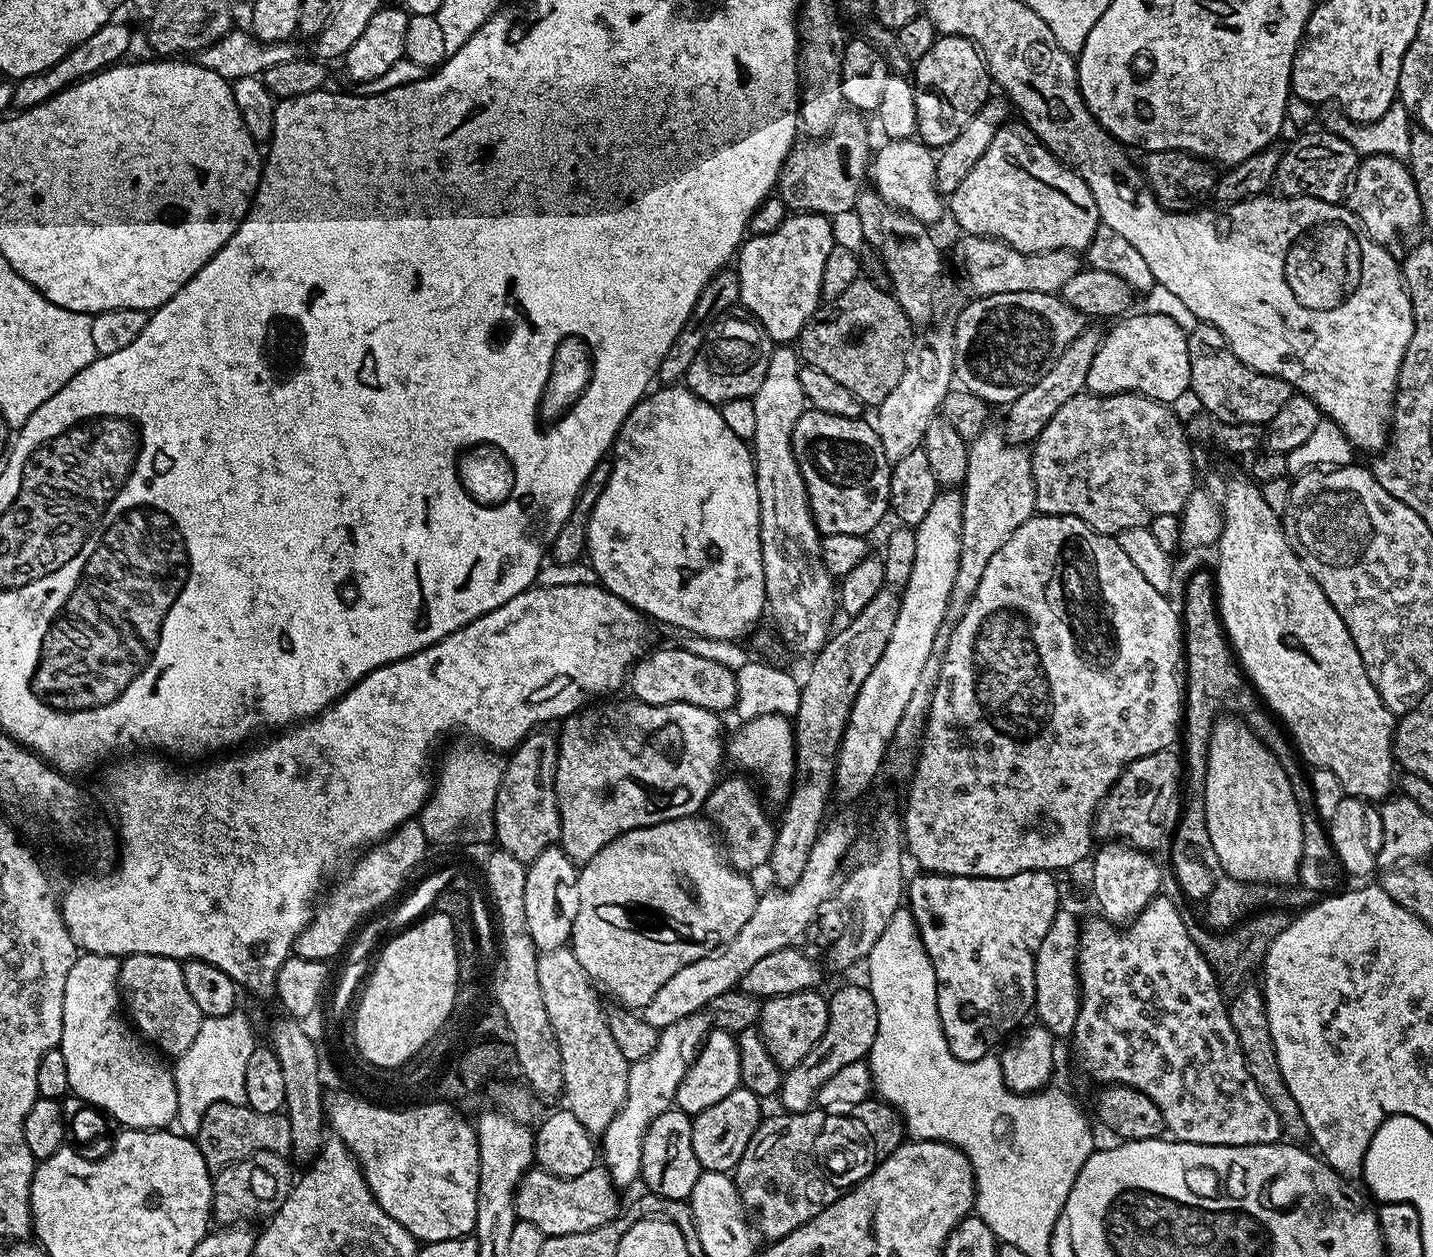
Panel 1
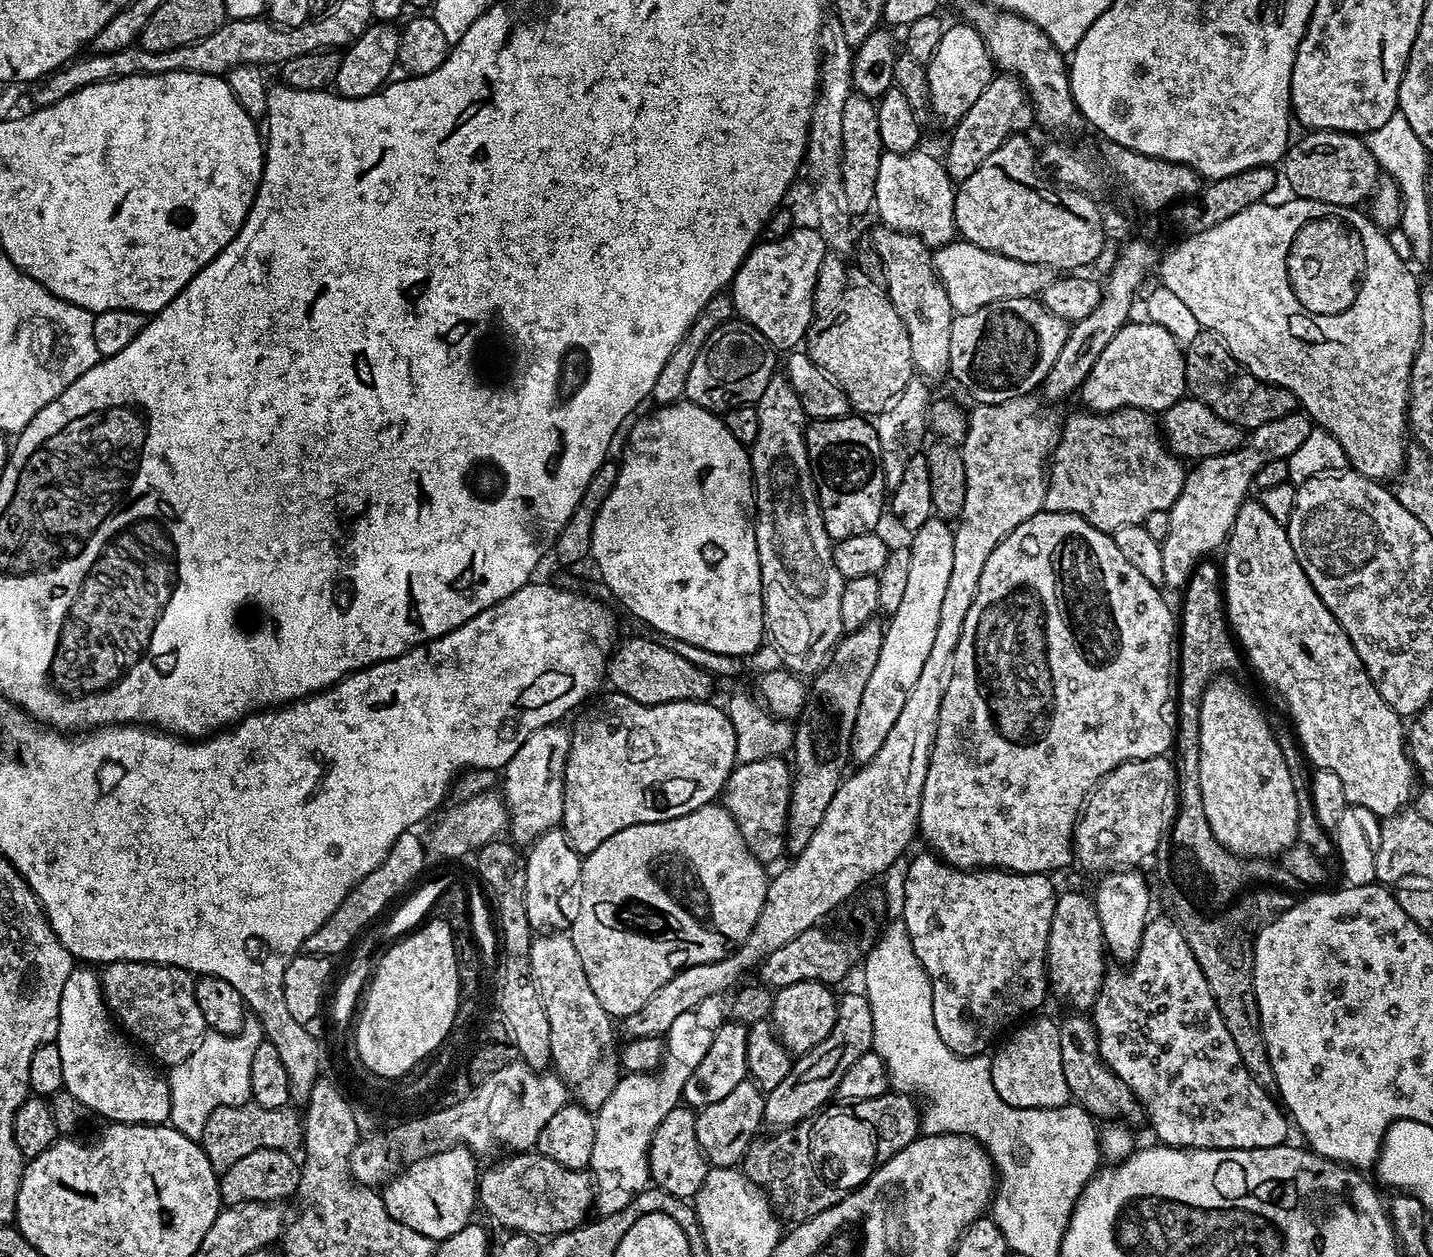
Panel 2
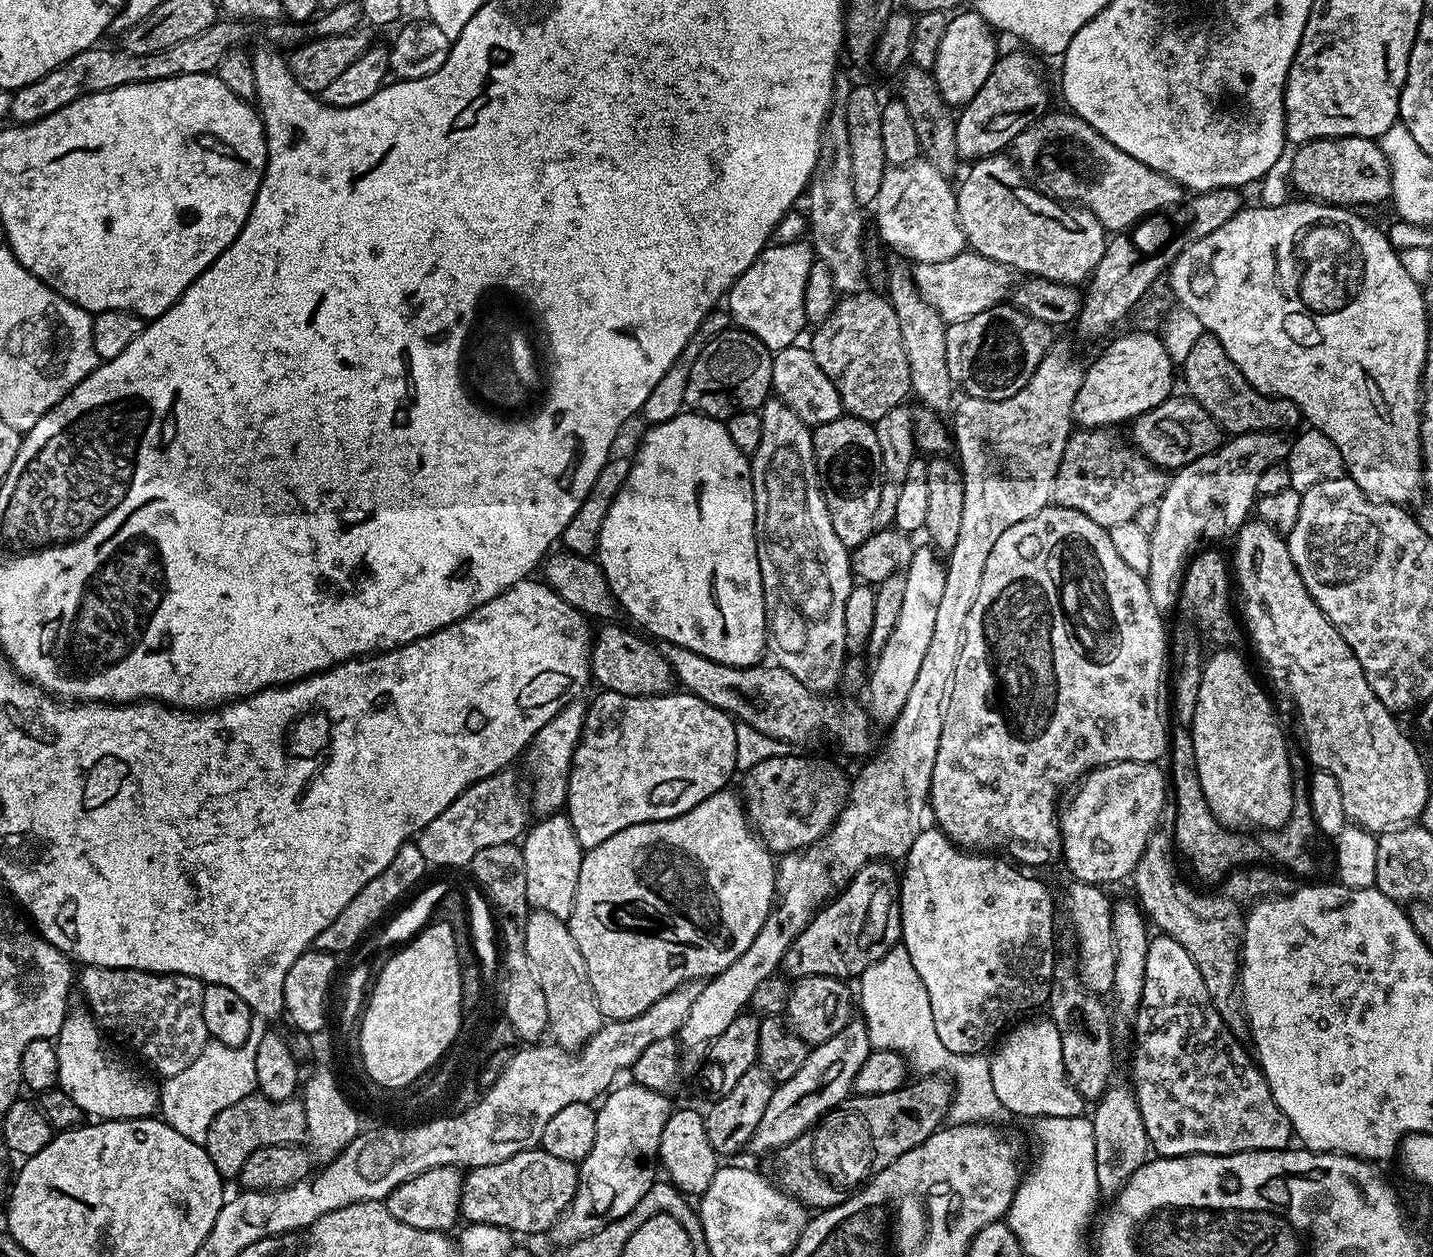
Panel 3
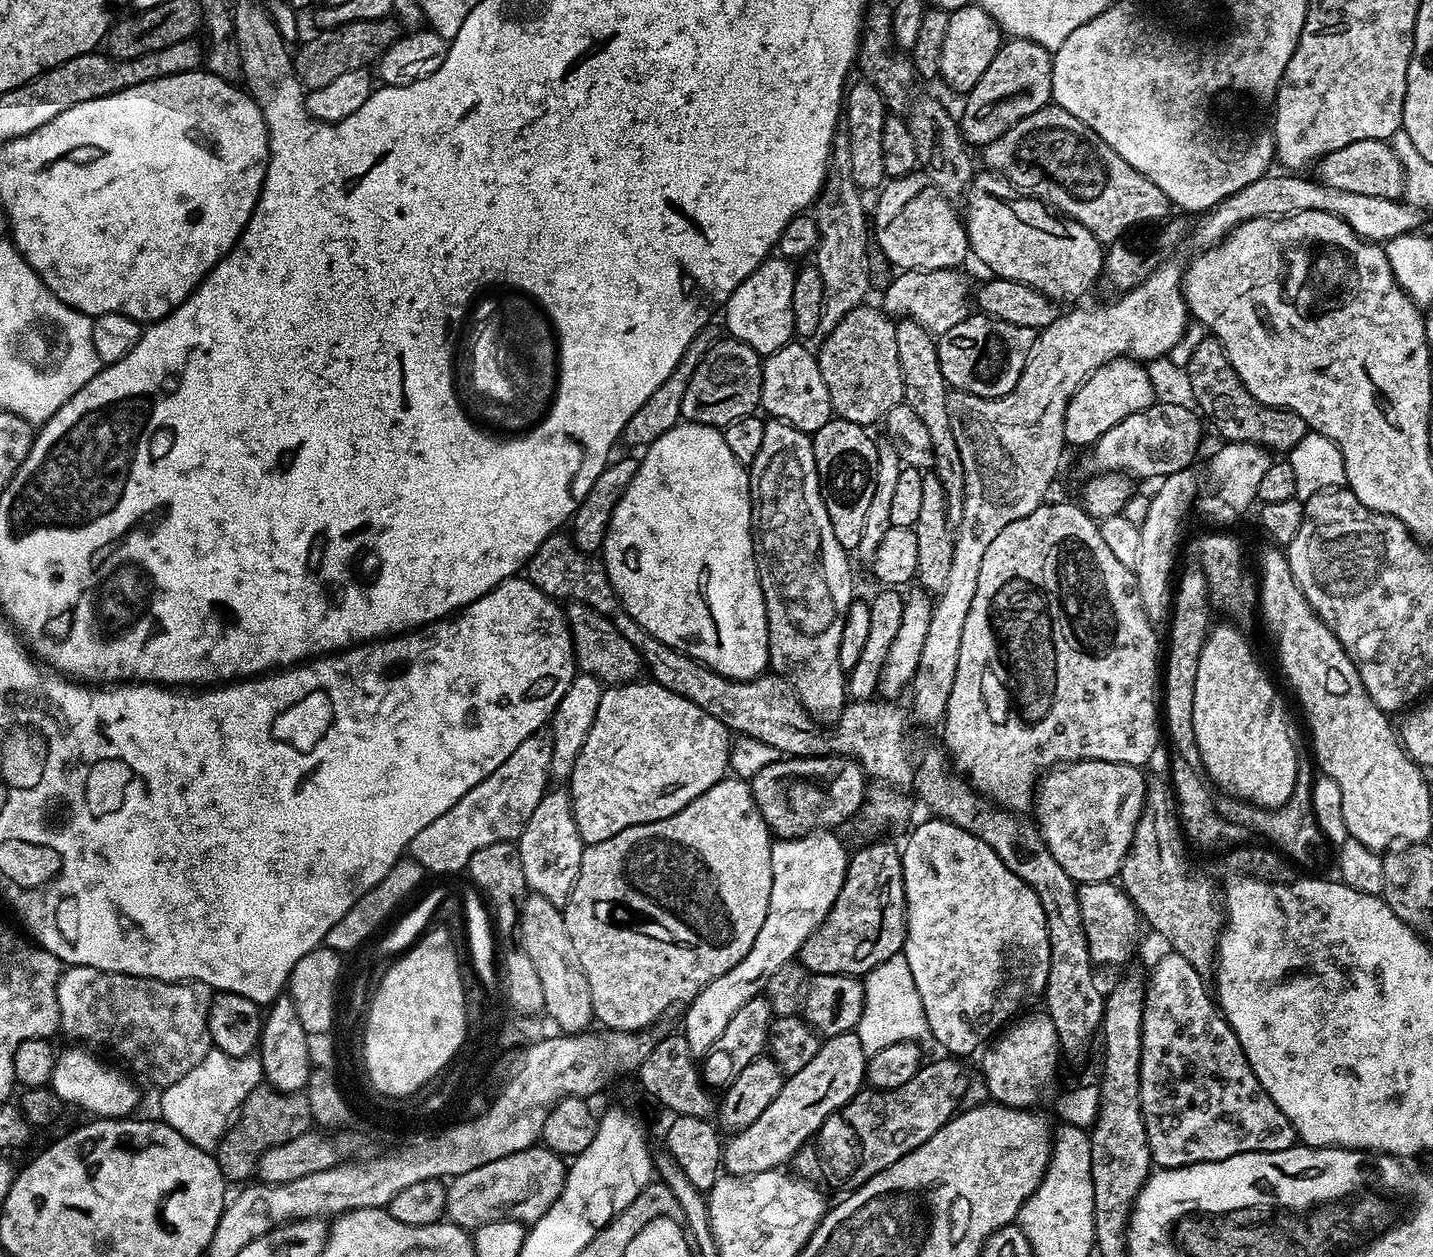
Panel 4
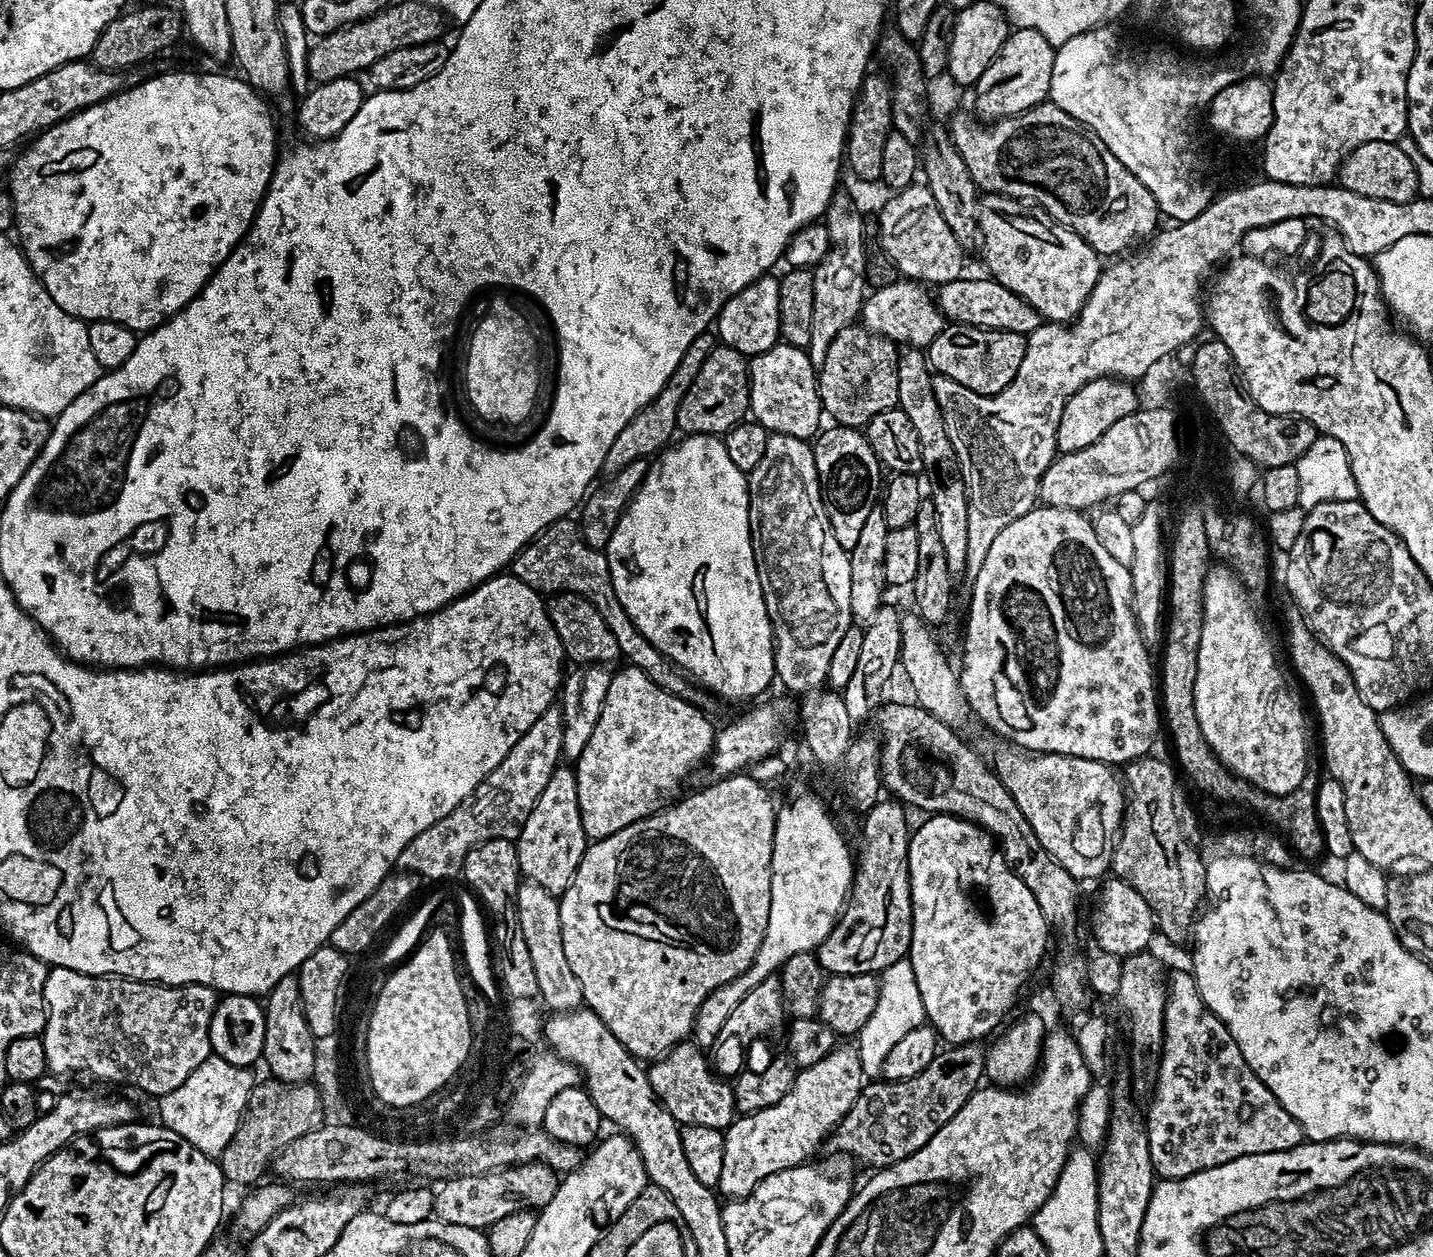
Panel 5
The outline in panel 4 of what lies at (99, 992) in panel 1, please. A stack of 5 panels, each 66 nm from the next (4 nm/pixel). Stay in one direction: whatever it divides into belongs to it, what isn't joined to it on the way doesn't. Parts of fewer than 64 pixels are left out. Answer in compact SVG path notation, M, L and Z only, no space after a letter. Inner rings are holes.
M68 1046L56 1057L50 1087L58 1093L65 1105L77 1104L80 1108L92 1112L96 1118L128 1118L133 1115L136 1103L140 1100L140 1092L136 1089L137 1081L125 1074L119 1067L111 1068L99 1060L95 1051L84 1046Z

